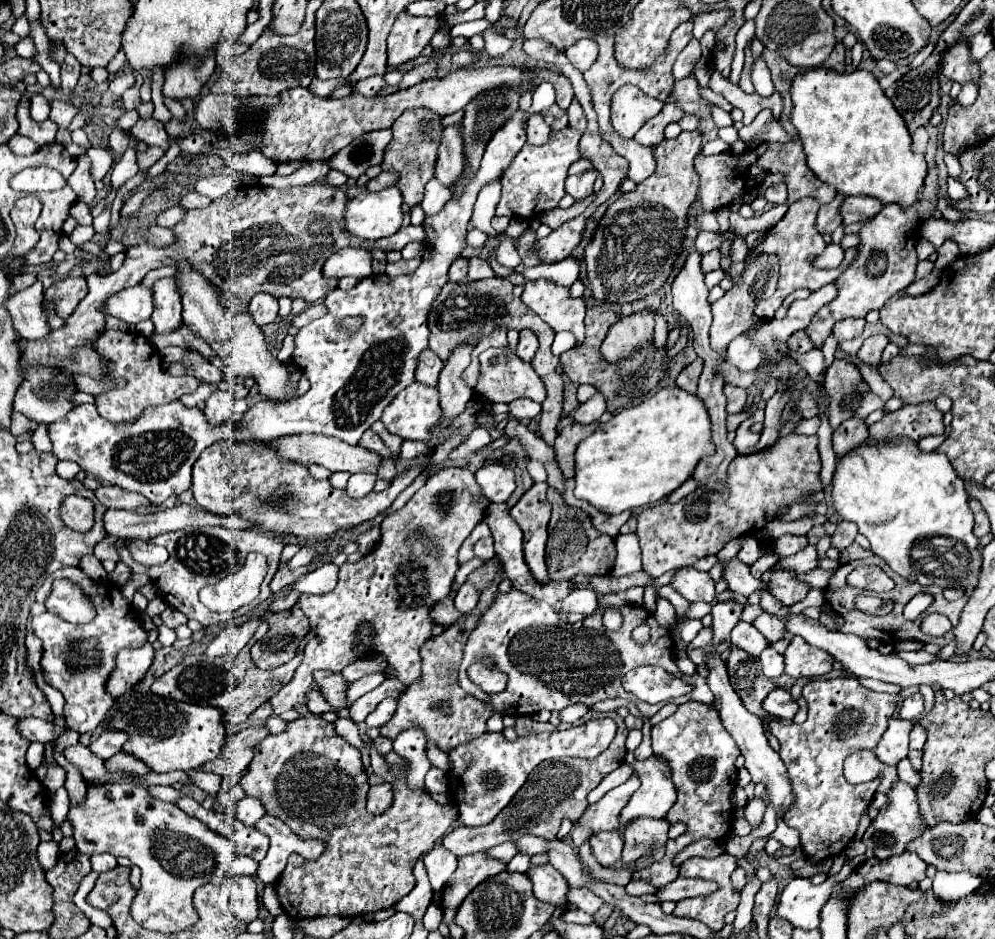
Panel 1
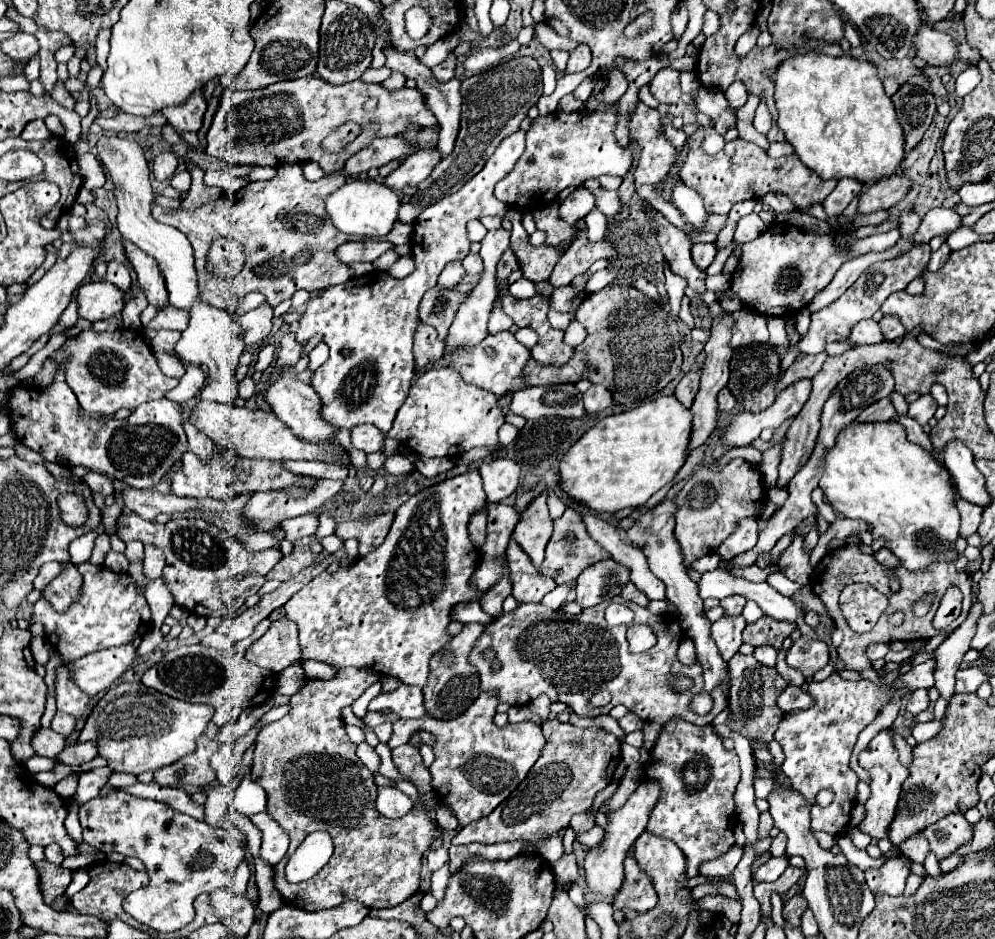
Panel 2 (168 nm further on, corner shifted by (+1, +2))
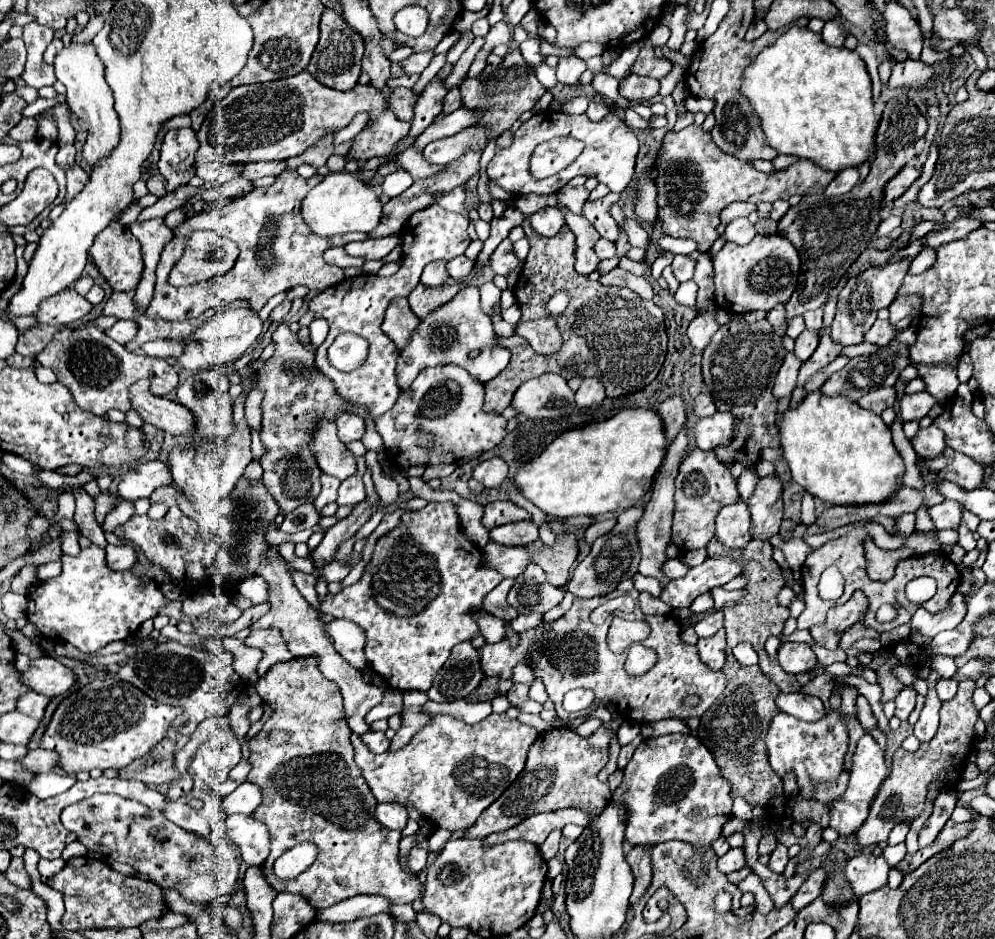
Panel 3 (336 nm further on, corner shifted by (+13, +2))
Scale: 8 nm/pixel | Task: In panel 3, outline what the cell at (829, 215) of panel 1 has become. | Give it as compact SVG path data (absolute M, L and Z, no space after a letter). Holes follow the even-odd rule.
M848 168L848 170L842 170L832 182L830 186L826 188L826 196L836 196L836 194L846 194L850 192L856 184L858 184L860 176L858 176L858 168Z

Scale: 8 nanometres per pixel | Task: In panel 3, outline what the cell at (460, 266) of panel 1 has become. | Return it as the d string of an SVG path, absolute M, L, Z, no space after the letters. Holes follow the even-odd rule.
M436 260L436 262L430 262L424 272L422 272L422 284L424 286L440 286L440 284L446 284L448 280L448 272L446 272L446 262L444 260Z

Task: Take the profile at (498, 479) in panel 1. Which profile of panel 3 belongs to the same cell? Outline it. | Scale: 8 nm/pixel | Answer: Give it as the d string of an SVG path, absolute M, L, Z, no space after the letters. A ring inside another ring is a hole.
M490 458L490 460L484 460L480 462L472 476L482 482L486 488L496 488L502 484L502 480L508 476L508 464L502 460L502 458Z

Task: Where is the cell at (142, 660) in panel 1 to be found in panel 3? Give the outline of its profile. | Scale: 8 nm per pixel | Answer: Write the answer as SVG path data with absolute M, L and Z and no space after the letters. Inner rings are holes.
M46 656L30 662L30 668L26 672L18 672L20 680L34 692L46 694L46 696L58 696L72 688L76 682L76 676L70 668L66 668L58 658Z

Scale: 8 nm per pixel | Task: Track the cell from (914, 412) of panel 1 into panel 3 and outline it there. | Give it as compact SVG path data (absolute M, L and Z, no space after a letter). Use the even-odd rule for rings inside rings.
M918 392L918 394L906 394L900 400L900 416L904 422L908 420L920 420L924 418L930 408L936 404L936 398L928 392Z

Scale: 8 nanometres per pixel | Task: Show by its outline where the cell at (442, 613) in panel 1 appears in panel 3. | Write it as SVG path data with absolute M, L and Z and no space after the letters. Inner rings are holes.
M476 612L474 620L478 622L480 632L486 638L486 642L496 644L496 642L502 642L506 638L506 622L504 620L498 620L496 616L492 616L488 612L484 612L484 614Z

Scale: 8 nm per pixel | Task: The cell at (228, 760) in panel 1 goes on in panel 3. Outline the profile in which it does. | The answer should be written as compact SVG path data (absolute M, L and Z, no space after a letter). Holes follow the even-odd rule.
M170 740L160 742L152 754L144 758L136 758L130 766L118 770L118 778L122 780L138 780L144 784L170 784L178 772L174 770L174 744Z

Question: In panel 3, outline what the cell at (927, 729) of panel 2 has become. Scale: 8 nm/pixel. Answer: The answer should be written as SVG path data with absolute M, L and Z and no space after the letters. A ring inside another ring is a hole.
M930 672L930 676L928 676L930 692L926 696L926 704L920 712L920 718L914 726L914 736L920 742L930 742L936 736L936 730L938 730L938 712L940 712L940 706L942 706L942 702L936 696L936 682L938 680L940 680L940 676L936 672Z

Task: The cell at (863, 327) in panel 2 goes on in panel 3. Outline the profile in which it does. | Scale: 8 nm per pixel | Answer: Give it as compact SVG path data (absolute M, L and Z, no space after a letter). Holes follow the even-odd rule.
M876 320L874 326L866 332L866 342L872 342L872 344L876 344L876 346L886 346L886 344L890 344L898 334L900 334L900 330L896 330L888 320Z

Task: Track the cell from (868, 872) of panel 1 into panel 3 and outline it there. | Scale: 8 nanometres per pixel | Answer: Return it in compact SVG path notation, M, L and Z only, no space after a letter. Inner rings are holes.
M860 854L846 862L844 876L848 878L852 890L856 890L856 896L864 896L872 890L878 890L888 880L890 866L884 860L884 856L872 856L872 854Z

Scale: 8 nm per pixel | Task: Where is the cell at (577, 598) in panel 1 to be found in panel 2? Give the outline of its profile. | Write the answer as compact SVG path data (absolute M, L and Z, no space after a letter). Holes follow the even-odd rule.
M604 560L596 566L590 566L580 574L576 580L576 602L582 608L592 608L600 602L612 600L622 592L622 588L628 584L630 570L618 562Z

